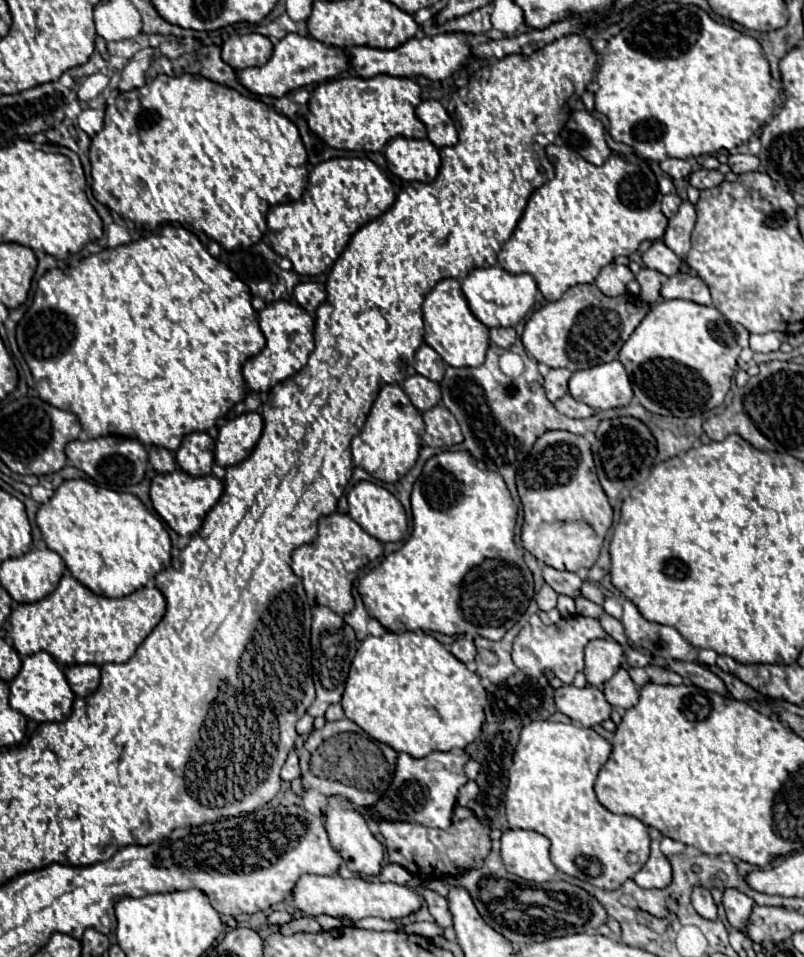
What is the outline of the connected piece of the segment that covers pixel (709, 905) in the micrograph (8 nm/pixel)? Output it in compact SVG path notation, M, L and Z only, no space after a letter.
M696 885L692 889L692 907L706 919L716 919L716 903L706 887Z

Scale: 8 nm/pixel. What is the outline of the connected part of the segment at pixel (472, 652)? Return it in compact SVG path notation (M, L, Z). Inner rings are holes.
M460 637L460 639L456 639L454 643L452 643L452 655L456 657L456 659L460 659L462 663L470 663L470 661L474 661L474 657L476 657L476 647L474 647L474 641L470 641L470 639L466 639L466 637Z

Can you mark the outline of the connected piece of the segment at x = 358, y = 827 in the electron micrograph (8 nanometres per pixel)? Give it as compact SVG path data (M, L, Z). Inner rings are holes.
M338 795L328 797L326 813L324 813L324 825L326 825L332 847L342 855L344 863L352 871L356 871L360 875L368 875L368 877L376 877L380 873L382 859L384 859L384 847L380 845L380 841L376 841L376 837L368 829L364 815L354 807L354 803L350 799L344 799Z

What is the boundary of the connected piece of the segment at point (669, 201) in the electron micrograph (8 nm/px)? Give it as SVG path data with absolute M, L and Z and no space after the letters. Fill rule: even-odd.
M676 193L664 195L664 199L662 199L662 213L664 213L666 217L672 217L672 215L676 215L676 211L678 211L680 203L682 203L682 199L680 199Z

